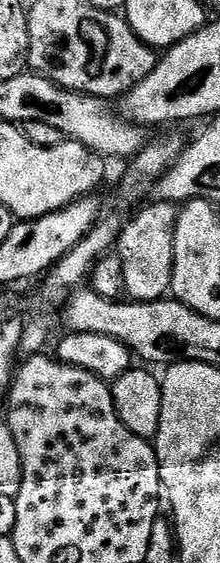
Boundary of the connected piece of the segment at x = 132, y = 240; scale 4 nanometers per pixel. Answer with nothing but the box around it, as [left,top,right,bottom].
[117,202,179,300]

